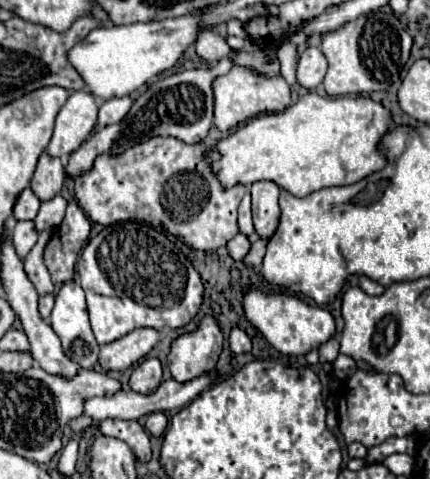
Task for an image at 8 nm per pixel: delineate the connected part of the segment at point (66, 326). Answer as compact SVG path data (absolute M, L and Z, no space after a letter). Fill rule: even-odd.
M68 281L60 287L50 319L68 359L98 361L98 343L90 329L84 291L76 281Z

